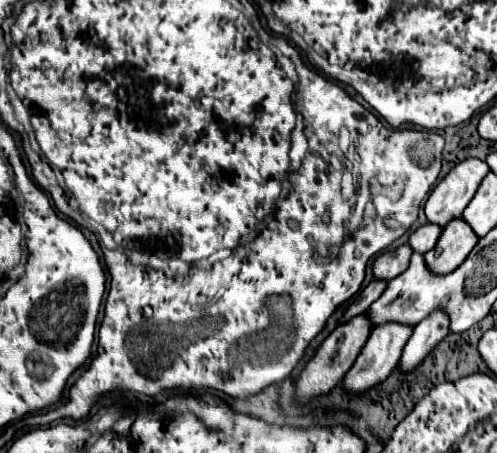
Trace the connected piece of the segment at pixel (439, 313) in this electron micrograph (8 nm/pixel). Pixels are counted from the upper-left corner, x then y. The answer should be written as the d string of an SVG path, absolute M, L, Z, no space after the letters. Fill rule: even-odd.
M435 309L413 329L413 335L407 341L399 361L401 371L415 369L431 353L431 349L447 335L449 335L449 313L445 309Z

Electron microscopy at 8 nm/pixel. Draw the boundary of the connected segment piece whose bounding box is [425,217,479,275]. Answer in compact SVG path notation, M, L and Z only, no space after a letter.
M457 217L443 229L437 245L425 253L425 261L437 275L451 273L465 261L477 241L479 237L471 229L471 225L467 225L463 217Z

